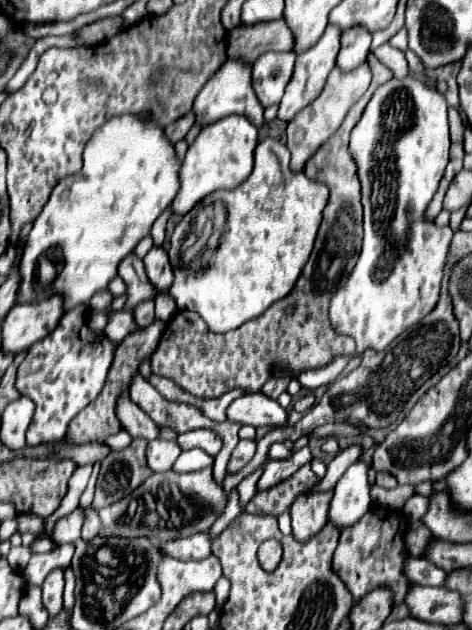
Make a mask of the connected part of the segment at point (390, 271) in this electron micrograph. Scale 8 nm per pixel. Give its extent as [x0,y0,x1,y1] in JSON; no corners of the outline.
[330,77,454,353]

